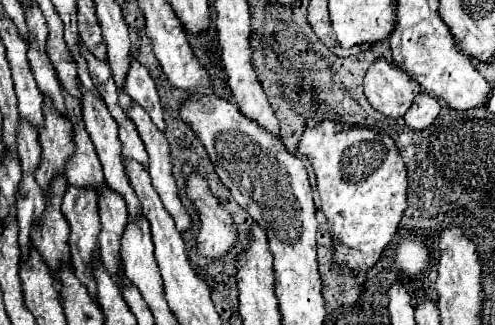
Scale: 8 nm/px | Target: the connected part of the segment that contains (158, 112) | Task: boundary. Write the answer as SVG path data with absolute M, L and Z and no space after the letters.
M131 59L131 67L125 75L125 81L123 81L123 91L127 95L131 95L131 99L135 99L145 111L149 111L153 123L165 131L165 121L163 121L163 107L159 103L159 95L157 95L157 89L155 89L155 83L149 75L149 71L139 65L135 59Z

